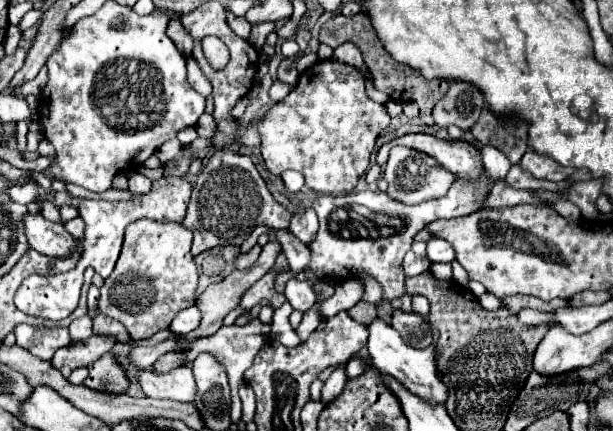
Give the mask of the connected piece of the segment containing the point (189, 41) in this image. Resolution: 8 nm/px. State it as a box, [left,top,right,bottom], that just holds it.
[166,19,194,57]

